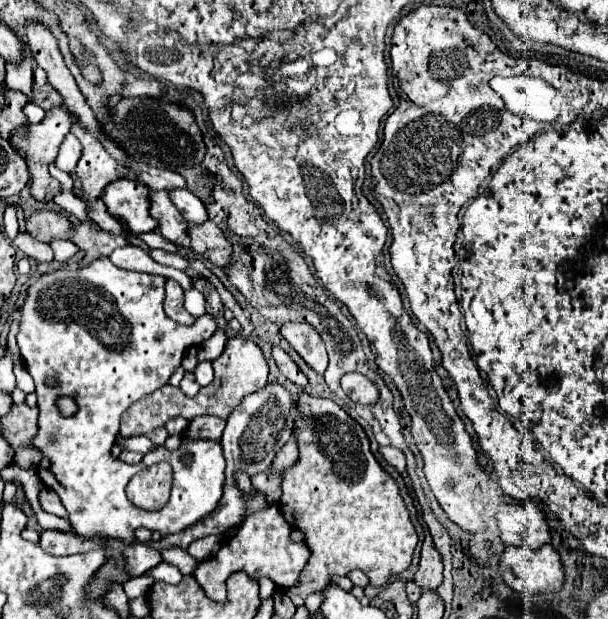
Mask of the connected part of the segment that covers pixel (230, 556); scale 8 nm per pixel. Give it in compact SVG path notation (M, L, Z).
M270 505L248 517L256 519L244 519L238 533L226 539L220 551L212 559L202 561L196 569L196 581L212 601L226 601L226 579L234 571L246 571L250 579L256 581L268 577L280 589L292 589L300 583L300 573L310 559L310 551L304 541L294 542L290 539L292 525L284 519L284 515L280 515L280 507Z

